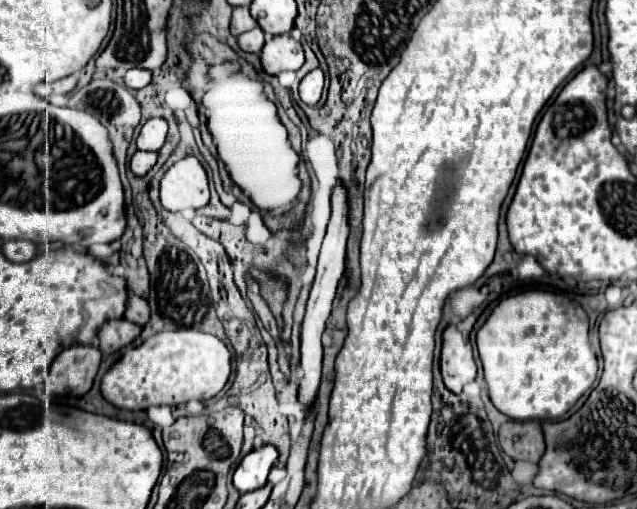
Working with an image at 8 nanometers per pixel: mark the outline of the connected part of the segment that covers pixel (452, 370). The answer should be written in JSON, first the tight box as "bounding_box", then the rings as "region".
{"bounding_box":[441,316,477,394],"region":[[[469,316],[459,324],[449,324],[443,330],[441,376],[445,386],[455,394],[459,394],[467,382],[475,380],[477,374],[477,366],[469,342],[469,332],[473,324],[475,324],[475,316]]]}

